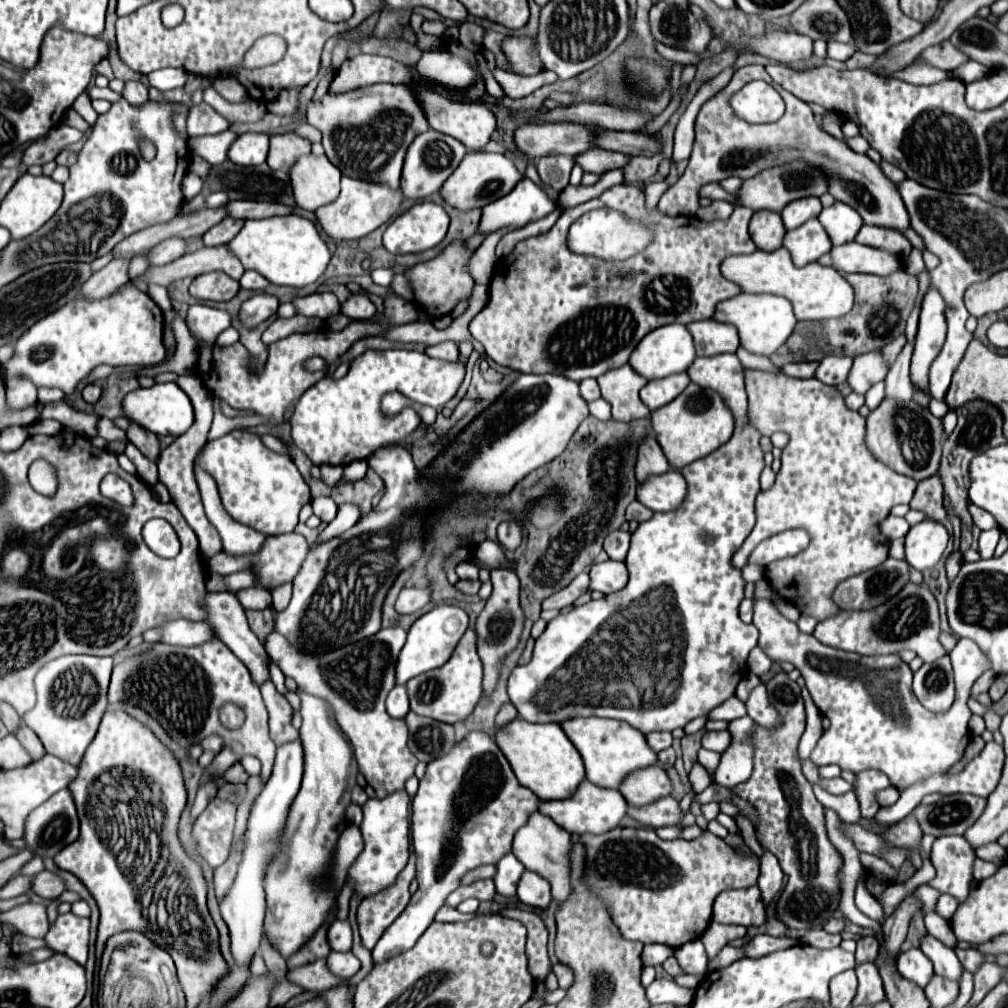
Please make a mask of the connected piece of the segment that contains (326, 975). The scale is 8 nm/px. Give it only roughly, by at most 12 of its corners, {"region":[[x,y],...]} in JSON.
{"region":[[326,960],[288,972],[302,988],[326,990],[344,982],[332,976]]}

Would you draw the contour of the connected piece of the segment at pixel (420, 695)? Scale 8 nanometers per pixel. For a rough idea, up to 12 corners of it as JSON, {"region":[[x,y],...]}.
{"region":[[474,630],[444,666],[406,684],[410,710],[446,724],[482,698]]}

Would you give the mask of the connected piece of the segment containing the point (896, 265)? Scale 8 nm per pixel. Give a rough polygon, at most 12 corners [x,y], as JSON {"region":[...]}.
{"region":[[848,242],[832,248],[842,272],[888,276],[902,268],[896,254]]}

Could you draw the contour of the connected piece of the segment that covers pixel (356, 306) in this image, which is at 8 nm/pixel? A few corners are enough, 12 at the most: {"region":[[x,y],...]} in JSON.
{"region":[[352,294],[342,314],[354,320],[374,316],[368,294]]}

